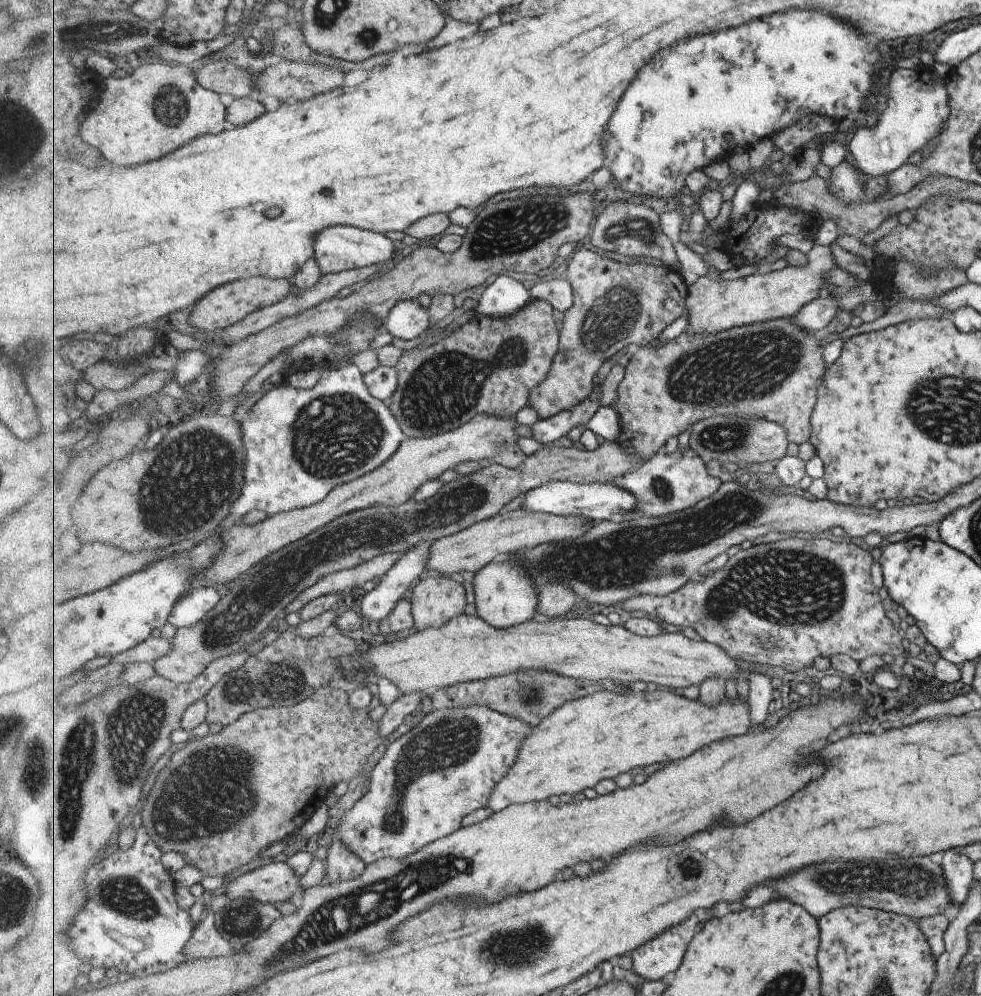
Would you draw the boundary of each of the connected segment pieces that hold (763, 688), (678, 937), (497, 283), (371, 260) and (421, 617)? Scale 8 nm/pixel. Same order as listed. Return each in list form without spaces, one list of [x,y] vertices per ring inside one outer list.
[[[757,671],[749,673],[749,700],[752,706],[752,728],[763,728],[762,724],[767,720],[769,706],[773,702],[773,684],[771,684],[771,678],[767,674]]]
[[[695,914],[693,920],[687,920],[681,926],[663,932],[663,936],[657,936],[651,940],[651,944],[643,944],[643,948],[631,952],[635,970],[649,980],[659,980],[679,970],[683,956],[697,932],[699,918]]]
[[[499,275],[483,292],[476,314],[506,319],[516,315],[532,301],[529,289],[521,283],[520,277]]]
[[[335,226],[335,228],[327,228],[327,232],[319,232],[319,236],[315,236],[315,260],[319,263],[322,274],[367,268],[371,264],[393,260],[396,254],[395,250],[400,245],[383,234],[367,232],[367,230],[353,228],[353,226]]]
[[[430,574],[418,580],[409,593],[417,630],[441,628],[462,615],[467,606],[467,594],[462,582],[449,576]]]

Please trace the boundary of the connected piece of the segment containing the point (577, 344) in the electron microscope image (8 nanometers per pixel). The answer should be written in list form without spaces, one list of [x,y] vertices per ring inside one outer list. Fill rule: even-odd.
[[[582,246],[571,257],[564,275],[574,290],[573,306],[565,313],[560,331],[560,349],[555,355],[548,377],[530,394],[528,405],[539,414],[539,418],[548,419],[576,404],[583,402],[595,392],[599,383],[599,372],[603,364],[615,356],[623,346],[645,347],[655,341],[662,332],[679,320],[686,312],[689,299],[689,287],[677,270],[656,261],[639,263],[617,262],[599,252],[593,252],[590,246]]]

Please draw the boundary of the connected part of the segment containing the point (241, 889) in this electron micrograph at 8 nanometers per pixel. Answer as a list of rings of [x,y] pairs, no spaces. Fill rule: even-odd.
[[[274,862],[239,875],[227,885],[224,893],[229,901],[249,899],[266,905],[276,905],[288,901],[299,889],[305,892],[302,888],[301,875],[298,875],[286,862]]]

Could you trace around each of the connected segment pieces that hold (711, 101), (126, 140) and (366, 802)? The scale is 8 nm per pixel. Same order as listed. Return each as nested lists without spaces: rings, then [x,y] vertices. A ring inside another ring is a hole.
[[[789,10],[785,14],[775,14],[775,16],[769,16],[765,20],[757,20],[753,24],[747,24],[743,28],[737,28],[737,30],[727,30],[727,32],[717,32],[717,34],[711,34],[711,36],[697,36],[697,38],[689,38],[681,44],[675,46],[675,52],[673,48],[669,50],[663,50],[659,52],[643,70],[641,74],[635,78],[635,82],[631,84],[631,88],[627,90],[627,94],[623,96],[615,116],[611,118],[611,124],[609,124],[609,130],[607,134],[603,136],[603,144],[607,148],[606,163],[605,166],[611,171],[613,180],[616,186],[620,190],[626,190],[633,192],[637,195],[645,195],[648,198],[660,197],[660,198],[674,198],[677,199],[679,194],[687,192],[685,186],[685,176],[693,170],[701,170],[705,166],[709,166],[713,160],[717,158],[724,158],[727,160],[729,154],[734,149],[735,145],[741,145],[746,149],[757,144],[761,138],[765,136],[771,137],[777,130],[785,128],[791,122],[803,118],[805,114],[814,112],[815,114],[832,118],[834,121],[838,121],[838,118],[845,118],[849,114],[859,110],[861,104],[867,106],[866,98],[869,89],[874,90],[875,82],[879,74],[887,75],[888,71],[884,65],[881,64],[878,52],[875,52],[873,48],[865,48],[863,46],[863,36],[857,34],[853,28],[845,26],[843,22],[839,20],[833,20],[825,14],[819,14],[819,12],[805,12],[805,10]],[[727,136],[733,136],[734,142],[728,143]]]
[[[150,60],[144,62],[143,66],[137,68],[131,74],[128,74],[124,78],[108,77],[106,79],[106,89],[104,90],[101,98],[89,108],[84,115],[81,134],[89,144],[97,146],[103,156],[107,160],[111,160],[113,164],[117,166],[139,166],[139,164],[147,164],[147,162],[153,162],[153,160],[159,160],[163,156],[169,156],[171,152],[175,152],[177,148],[185,146],[187,142],[203,136],[203,134],[219,134],[225,130],[225,122],[227,122],[227,107],[221,102],[221,96],[216,92],[203,88],[199,82],[197,82],[195,70],[191,71],[187,68],[186,64],[178,64],[176,67],[171,68],[167,64],[163,64],[163,60]]]
[[[485,705],[443,707],[427,714],[420,723],[391,743],[372,768],[369,790],[342,817],[334,839],[341,839],[368,866],[381,859],[403,859],[435,840],[461,828],[461,820],[487,806],[491,794],[517,762],[524,741],[534,725]]]

